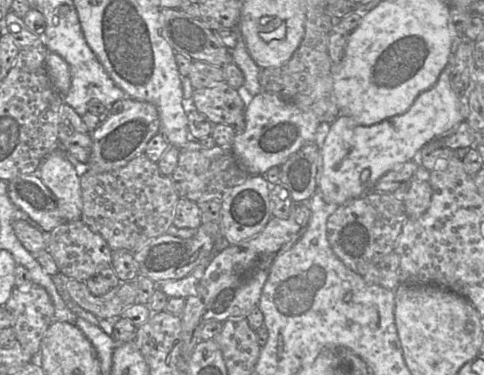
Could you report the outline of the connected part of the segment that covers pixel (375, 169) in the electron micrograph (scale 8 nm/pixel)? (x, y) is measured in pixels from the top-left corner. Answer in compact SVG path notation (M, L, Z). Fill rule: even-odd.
M446 66L437 83L417 96L411 107L401 115L396 115L370 126L360 125L347 115L341 115L331 125L328 135L320 148L321 168L318 173L318 191L324 200L333 205L342 205L349 200L360 198L371 192L376 182L397 165L414 160L416 153L437 138L463 121L460 95L451 85L451 67Z

